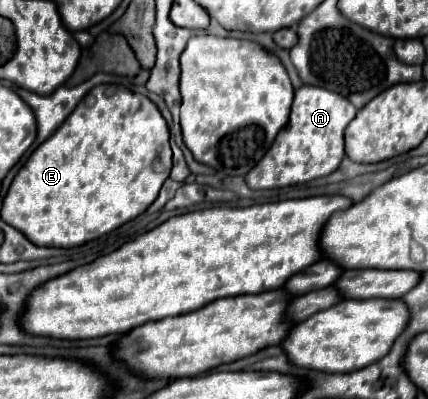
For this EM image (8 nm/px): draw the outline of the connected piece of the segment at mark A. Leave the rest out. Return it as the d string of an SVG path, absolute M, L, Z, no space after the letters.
M302 85L294 93L290 121L276 135L264 159L248 171L246 185L250 189L280 189L330 175L344 159L344 129L354 115L356 107L352 107L352 103L342 95L322 87Z

